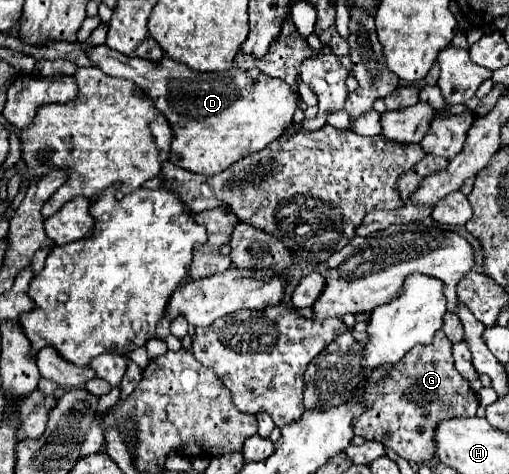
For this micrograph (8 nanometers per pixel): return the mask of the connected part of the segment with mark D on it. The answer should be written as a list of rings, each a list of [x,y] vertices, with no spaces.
[[[94,45],[92,49],[88,49],[88,59],[92,61],[92,65],[96,65],[98,69],[102,69],[104,73],[108,73],[110,77],[124,77],[130,81],[136,81],[138,87],[142,87],[154,101],[154,105],[158,107],[158,111],[162,111],[166,115],[166,119],[172,125],[174,131],[174,141],[172,141],[172,163],[194,171],[194,173],[202,173],[202,175],[216,175],[220,171],[224,171],[228,165],[236,163],[238,159],[264,149],[266,145],[270,145],[272,141],[276,141],[278,137],[282,137],[286,133],[286,129],[292,125],[292,117],[294,111],[300,105],[300,95],[290,89],[284,81],[276,79],[276,77],[266,77],[264,73],[260,73],[258,69],[228,69],[228,71],[214,71],[214,73],[200,73],[194,71],[186,65],[180,65],[176,61],[172,61],[170,57],[162,57],[160,61],[150,61],[150,59],[142,59],[142,57],[128,57],[122,53],[116,53],[114,49],[110,49],[108,45]]]

